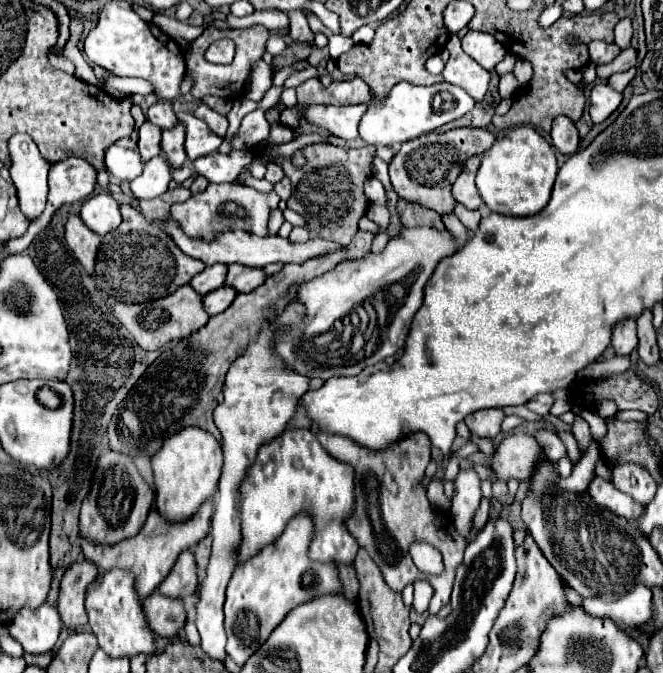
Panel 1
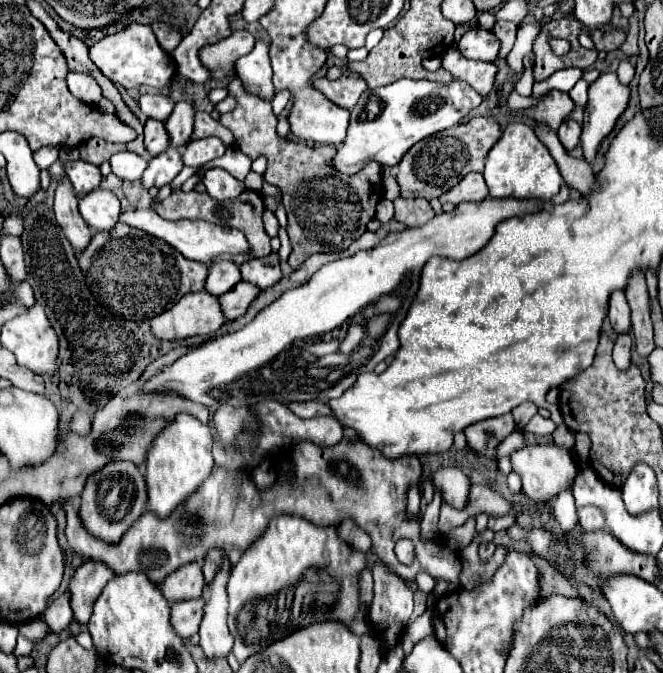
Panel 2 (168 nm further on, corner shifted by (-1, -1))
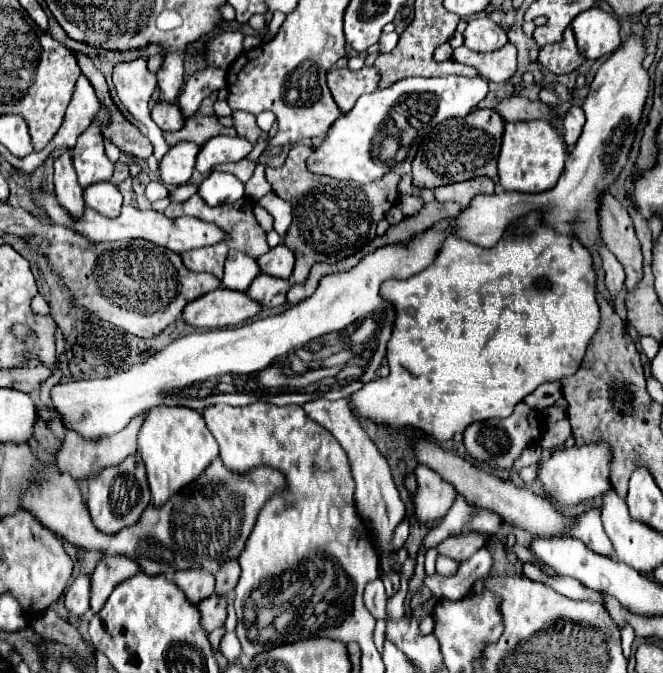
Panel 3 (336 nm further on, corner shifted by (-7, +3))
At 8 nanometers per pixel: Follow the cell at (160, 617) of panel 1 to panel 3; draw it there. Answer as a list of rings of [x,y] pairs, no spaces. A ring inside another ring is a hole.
[[[211,595],[197,603],[197,609],[201,613],[201,627],[209,633],[217,627],[223,627],[227,619],[227,599],[223,595]]]

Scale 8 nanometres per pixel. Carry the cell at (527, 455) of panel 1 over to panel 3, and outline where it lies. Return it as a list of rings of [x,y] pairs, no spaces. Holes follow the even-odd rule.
[[[583,445],[571,449],[555,449],[549,459],[541,461],[537,467],[537,479],[541,481],[545,493],[555,505],[577,505],[587,499],[601,497],[609,487],[609,459],[611,453],[607,445]]]

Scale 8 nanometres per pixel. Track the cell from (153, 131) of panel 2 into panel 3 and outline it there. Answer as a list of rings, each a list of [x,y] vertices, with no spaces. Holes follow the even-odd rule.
[[[159,101],[153,109],[151,109],[151,119],[159,125],[161,131],[165,133],[173,133],[179,131],[183,127],[183,115],[181,109],[177,107],[177,103],[163,103]]]

